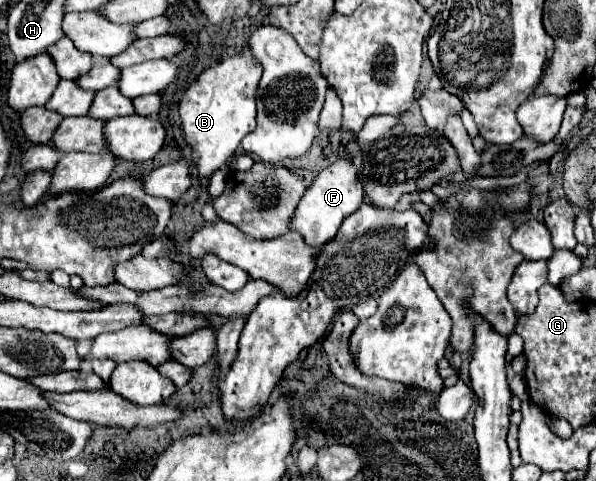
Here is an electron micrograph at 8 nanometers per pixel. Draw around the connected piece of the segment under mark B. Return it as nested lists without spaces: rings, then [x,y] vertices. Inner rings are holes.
[[[242,49],[236,57],[230,57],[226,61],[216,63],[214,67],[208,67],[202,71],[196,81],[190,83],[190,87],[182,93],[178,101],[178,113],[180,113],[180,127],[184,141],[192,147],[194,163],[198,169],[200,179],[210,179],[210,175],[226,165],[234,151],[238,149],[244,135],[254,131],[256,127],[256,83],[260,81],[262,67],[254,59],[250,59],[250,49]]]

